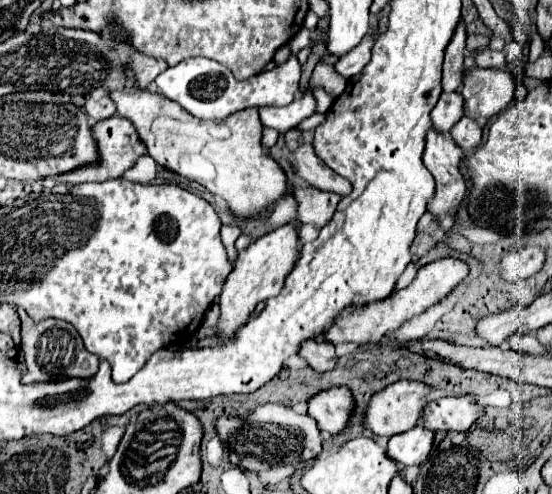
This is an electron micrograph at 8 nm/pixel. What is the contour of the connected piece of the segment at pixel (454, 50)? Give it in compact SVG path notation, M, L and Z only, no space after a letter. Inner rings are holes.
M464 22L456 28L450 46L446 48L444 58L444 76L442 76L442 90L444 92L458 92L464 78L464 54L466 52L466 30Z

